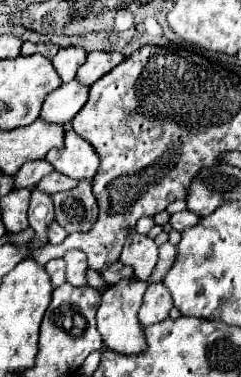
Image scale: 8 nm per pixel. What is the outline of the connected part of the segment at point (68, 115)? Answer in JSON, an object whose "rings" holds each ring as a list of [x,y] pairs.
{"rings":[[[69,81],[55,91],[51,91],[41,107],[41,119],[47,123],[65,125],[71,123],[71,119],[81,111],[89,95],[89,87],[81,85],[79,81]]]}

